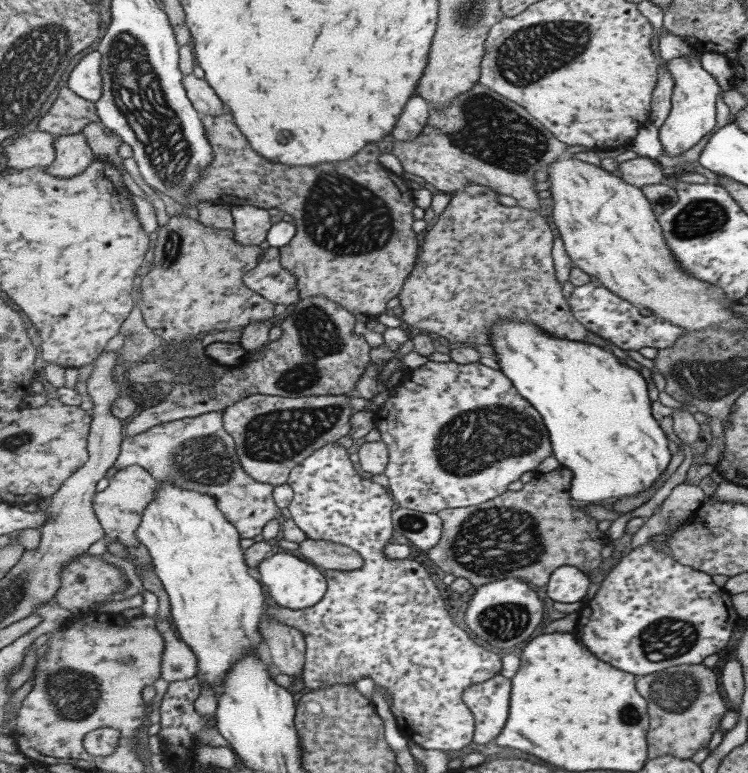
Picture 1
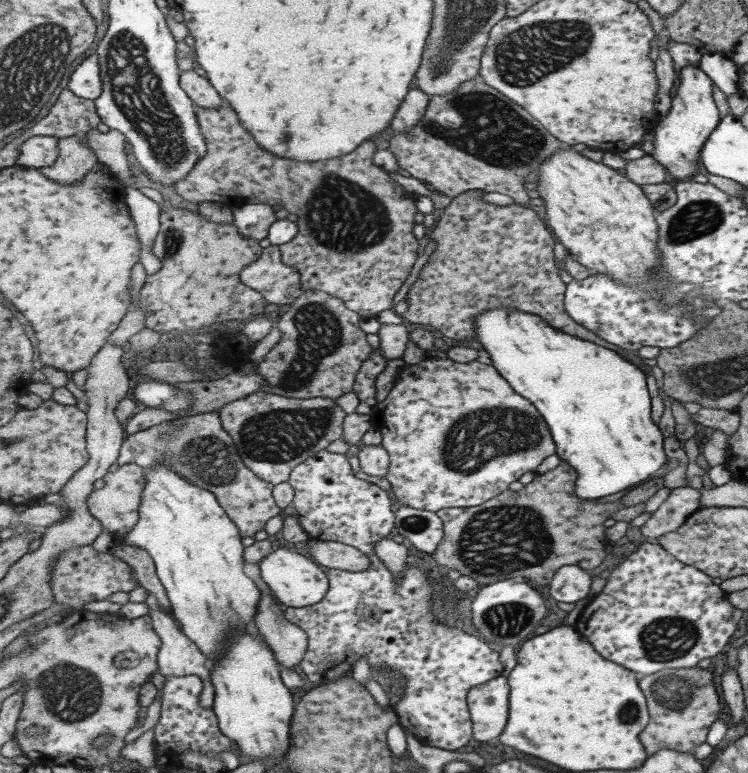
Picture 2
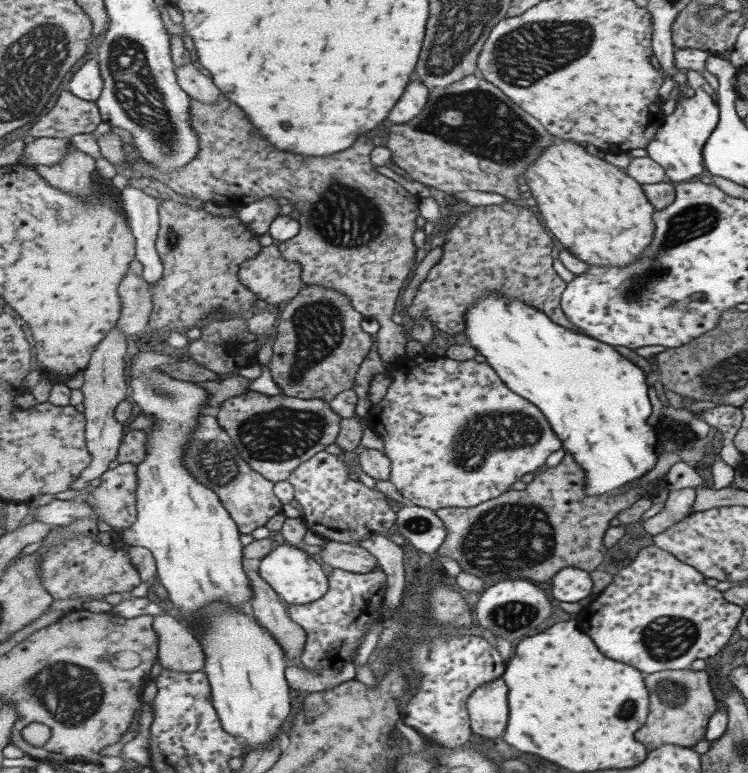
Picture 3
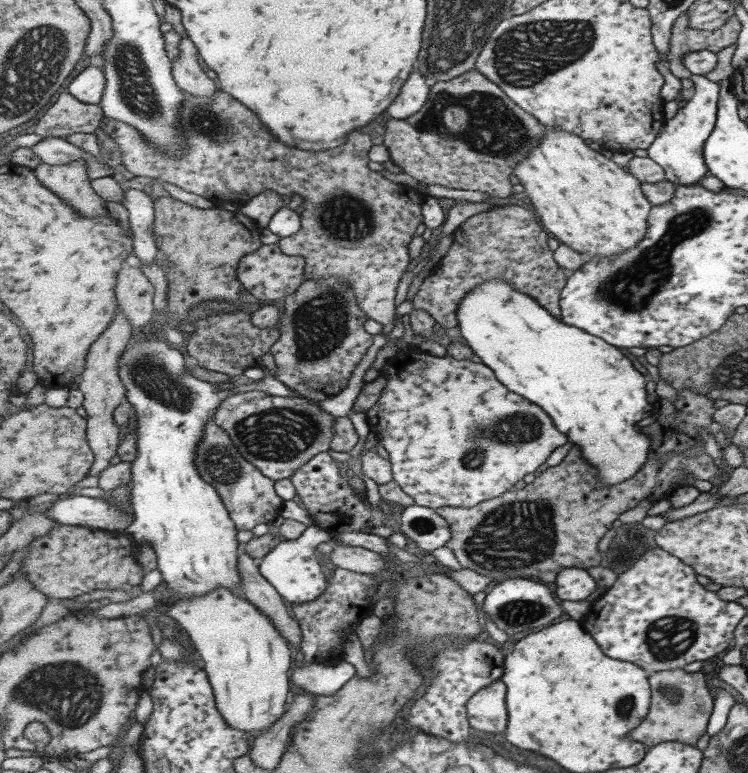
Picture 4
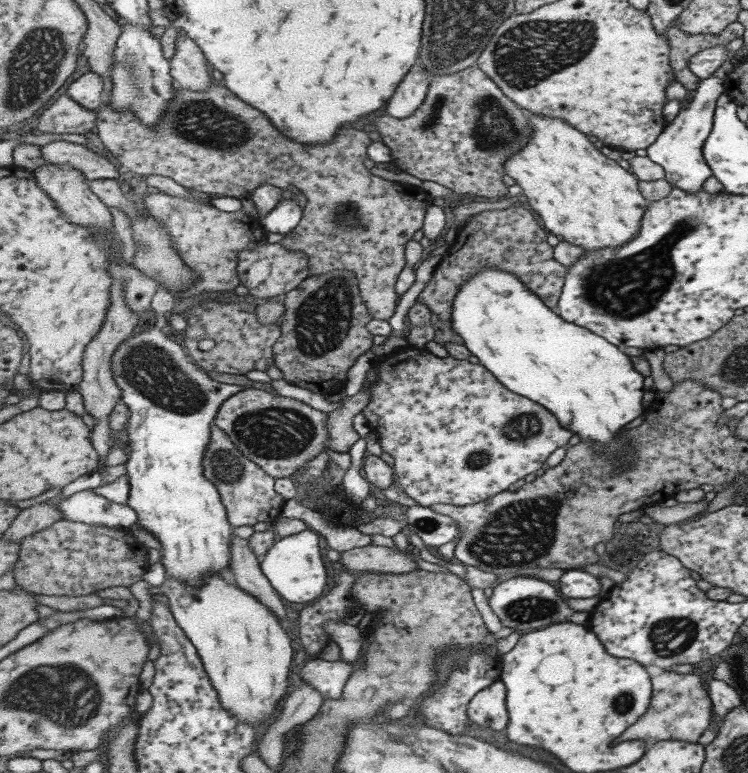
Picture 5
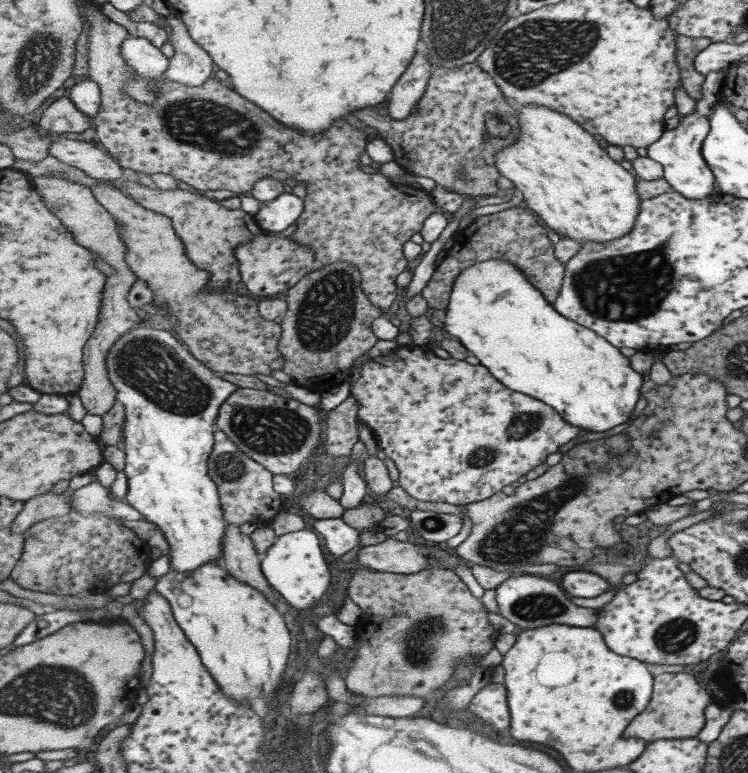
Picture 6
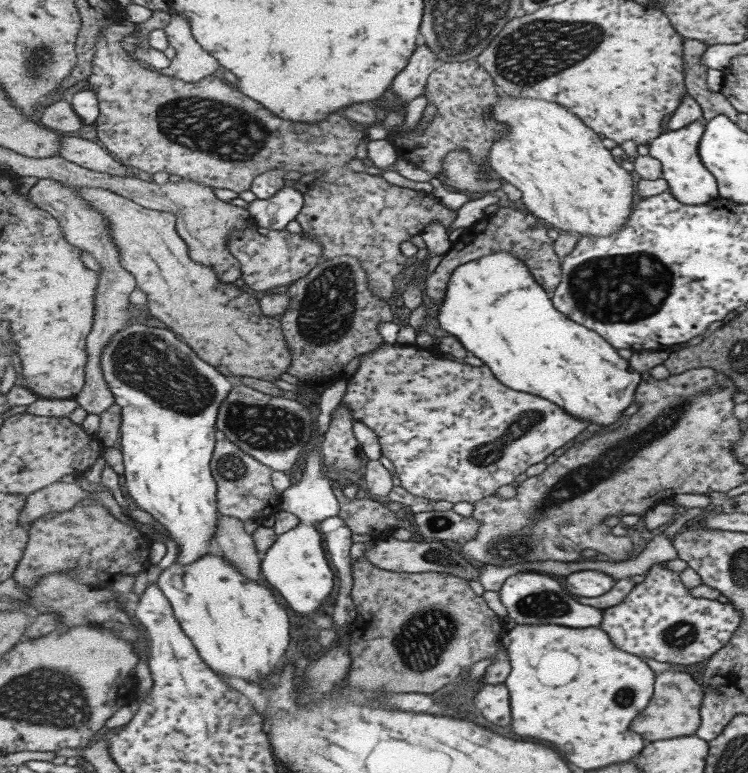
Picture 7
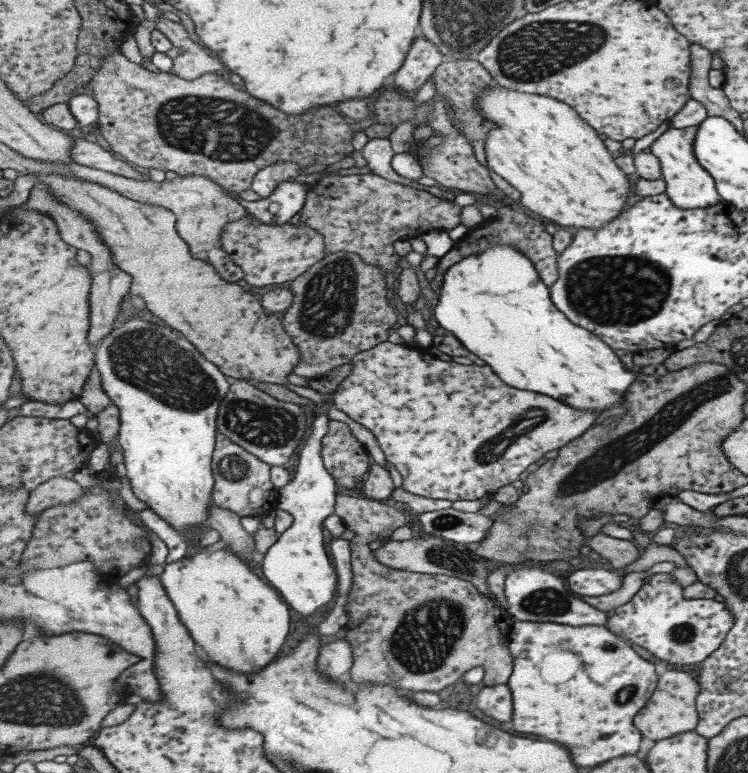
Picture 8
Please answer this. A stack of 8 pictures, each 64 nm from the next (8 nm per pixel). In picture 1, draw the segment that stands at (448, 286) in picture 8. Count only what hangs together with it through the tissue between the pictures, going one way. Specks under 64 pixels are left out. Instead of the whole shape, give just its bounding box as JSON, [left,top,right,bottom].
[487,318,671,500]

